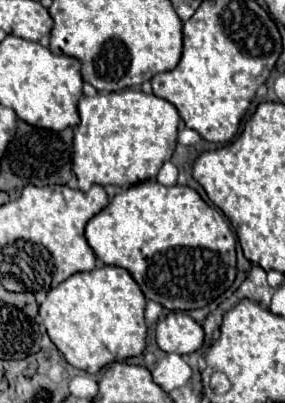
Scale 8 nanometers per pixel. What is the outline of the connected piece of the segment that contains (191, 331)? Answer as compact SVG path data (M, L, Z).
M169 312L157 324L157 346L165 352L191 354L203 344L203 328L185 312Z

